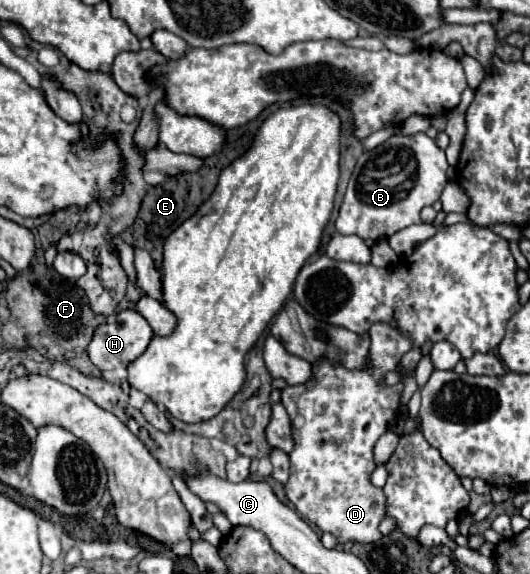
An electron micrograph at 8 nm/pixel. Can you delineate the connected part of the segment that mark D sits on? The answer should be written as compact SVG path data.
M375 324L371 326L371 348L367 356L365 370L347 370L343 366L333 366L327 358L321 358L313 366L313 378L299 386L285 386L281 390L281 404L285 406L291 418L293 432L293 450L291 476L285 484L287 498L295 504L297 512L309 522L317 524L319 530L331 532L339 544L345 542L377 542L383 534L379 532L381 520L385 514L385 494L381 488L371 484L371 472L377 468L373 458L373 446L389 428L389 422L401 414L401 392L403 382L395 386L385 384L385 374L393 372L399 364L399 358L411 350L411 340L395 334L389 326Z

